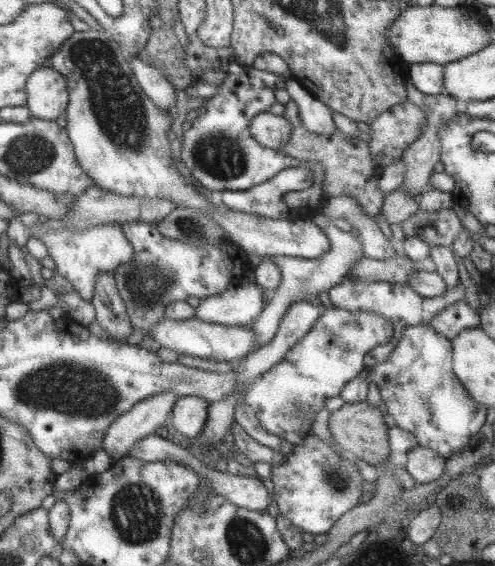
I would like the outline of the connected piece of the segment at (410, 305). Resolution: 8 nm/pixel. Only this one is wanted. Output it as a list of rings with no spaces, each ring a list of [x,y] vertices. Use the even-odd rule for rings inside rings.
[[[346,279],[328,287],[326,291],[330,302],[335,307],[342,308],[348,312],[364,311],[368,312],[368,314],[376,314],[376,316],[384,317],[392,325],[393,335],[390,342],[371,348],[364,356],[363,366],[366,370],[368,370],[368,367],[384,362],[388,358],[388,355],[400,340],[401,332],[404,328],[412,325],[428,325],[432,317],[442,312],[446,306],[463,300],[464,297],[464,287],[460,282],[453,287],[446,287],[440,296],[433,296],[432,298],[418,296],[406,283],[391,283],[388,281],[352,283]]]

